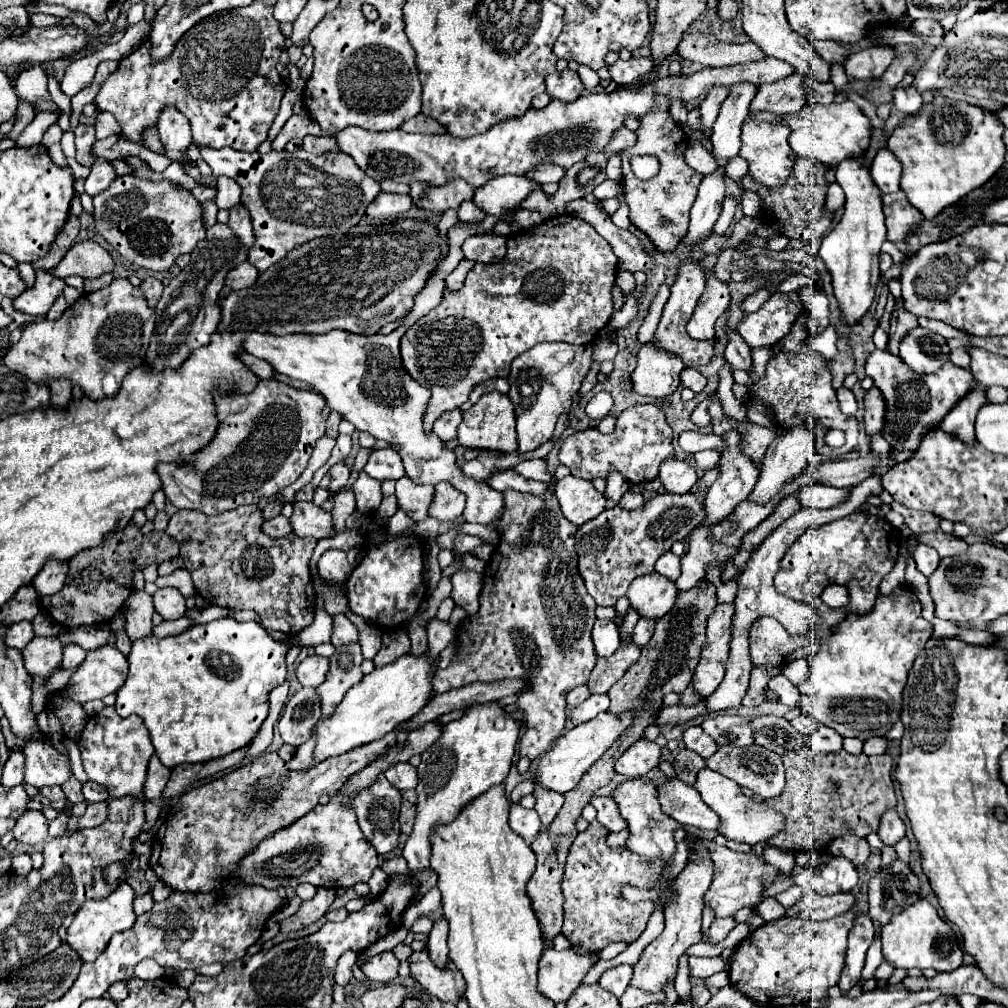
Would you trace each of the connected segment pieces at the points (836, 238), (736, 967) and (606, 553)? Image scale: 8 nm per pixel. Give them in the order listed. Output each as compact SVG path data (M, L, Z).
M860 159L842 161L836 167L836 181L846 193L844 215L840 223L822 239L820 257L832 273L834 295L838 299L838 307L846 325L856 325L866 315L870 305L874 303L874 291L880 279L878 255L880 247L886 241L886 225L882 213L882 193L874 185L870 177L870 169L862 167Z
M848 911L820 923L782 917L778 921L770 921L758 927L748 939L744 939L736 947L736 953L730 965L730 983L760 1005L788 1007L788 1005L800 1005L812 999L826 997L828 989L838 983L840 971L844 967L846 939L848 939L848 931L852 929L852 921L854 921L854 913Z
M662 491L648 499L640 509L630 511L616 505L584 523L576 531L578 569L596 605L614 607L616 601L626 595L630 583L640 575L652 573L654 563L670 551L672 543L684 541L686 535L704 521L704 517L704 501L700 495L692 491L682 495Z

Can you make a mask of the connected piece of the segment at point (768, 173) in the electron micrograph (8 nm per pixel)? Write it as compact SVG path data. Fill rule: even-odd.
M756 113L756 115L748 115L748 119L744 119L742 135L740 135L740 141L742 141L740 157L744 157L748 161L750 175L758 183L762 183L766 187L778 187L792 173L796 153L792 153L792 149L788 145L788 135L790 135L790 129L788 129L788 125L784 125L780 115Z

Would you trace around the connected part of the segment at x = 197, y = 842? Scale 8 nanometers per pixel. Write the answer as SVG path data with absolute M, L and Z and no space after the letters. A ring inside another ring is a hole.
M396 731L340 757L330 757L306 773L288 771L276 753L264 753L216 781L186 791L170 807L170 813L156 831L150 867L174 891L214 891L224 879L220 875L234 873L238 861L254 851L264 837L310 813L318 805L320 795L334 795L348 777L392 745L396 745Z

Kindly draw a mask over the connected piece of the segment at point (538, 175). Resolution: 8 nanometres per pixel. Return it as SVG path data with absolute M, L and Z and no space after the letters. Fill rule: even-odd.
M540 165L540 169L532 169L532 173L526 173L524 177L538 181L538 185L558 183L564 177L564 169L558 165Z

